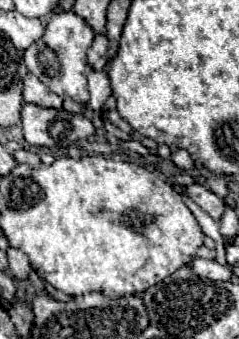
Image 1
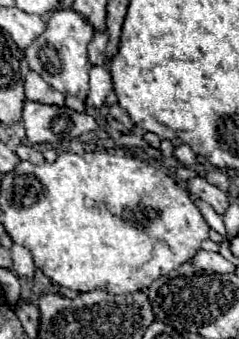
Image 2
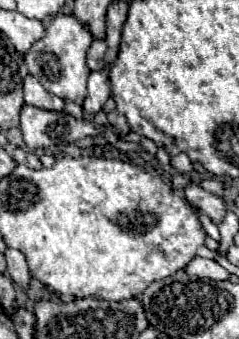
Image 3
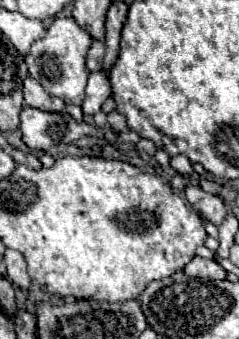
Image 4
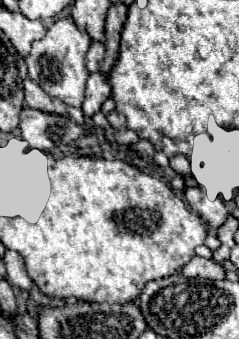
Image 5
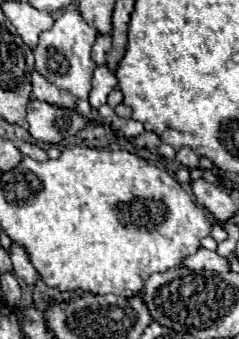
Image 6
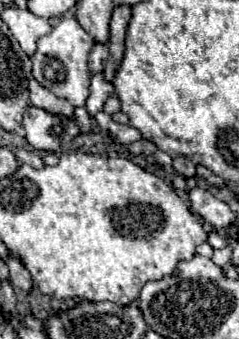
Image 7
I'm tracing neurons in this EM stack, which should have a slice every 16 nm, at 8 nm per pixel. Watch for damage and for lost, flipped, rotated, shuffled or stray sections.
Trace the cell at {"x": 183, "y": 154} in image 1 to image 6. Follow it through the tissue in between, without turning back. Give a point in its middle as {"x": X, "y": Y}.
{"x": 187, "y": 157}

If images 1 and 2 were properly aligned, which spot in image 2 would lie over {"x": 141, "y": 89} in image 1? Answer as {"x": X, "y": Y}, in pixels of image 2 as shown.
{"x": 142, "y": 83}

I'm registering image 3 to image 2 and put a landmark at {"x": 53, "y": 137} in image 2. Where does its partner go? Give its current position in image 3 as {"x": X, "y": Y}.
{"x": 51, "y": 141}

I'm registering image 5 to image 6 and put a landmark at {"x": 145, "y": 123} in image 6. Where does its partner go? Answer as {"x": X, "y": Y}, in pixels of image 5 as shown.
{"x": 138, "y": 131}

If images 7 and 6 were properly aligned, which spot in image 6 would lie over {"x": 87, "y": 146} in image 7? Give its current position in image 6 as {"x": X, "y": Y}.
{"x": 90, "y": 139}

